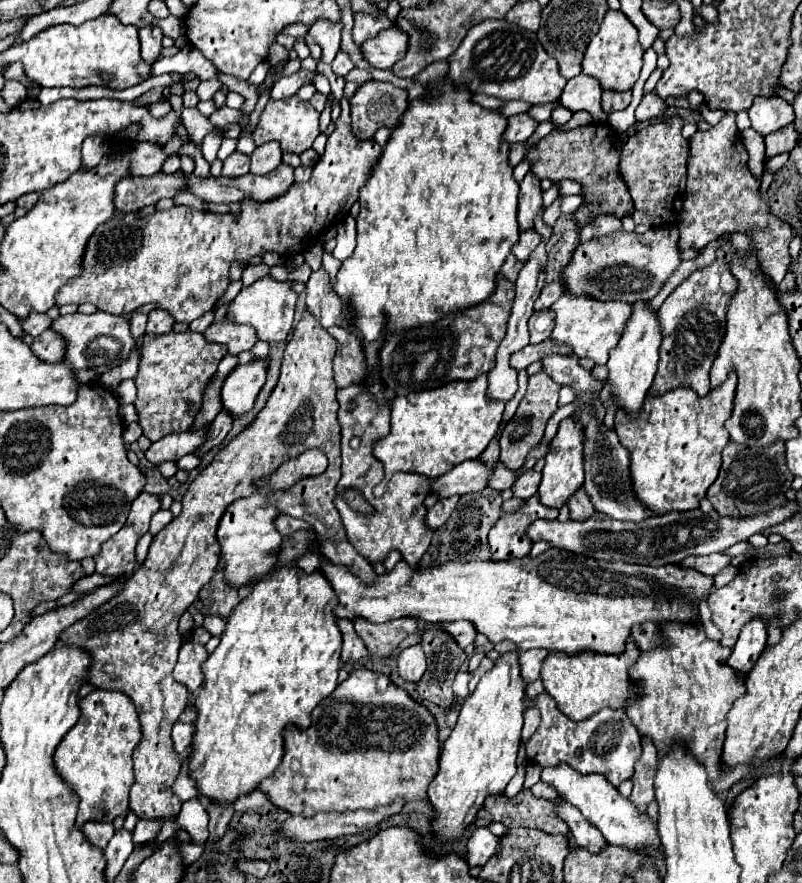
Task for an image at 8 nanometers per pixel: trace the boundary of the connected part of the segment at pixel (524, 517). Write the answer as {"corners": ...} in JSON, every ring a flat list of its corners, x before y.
{"corners":[[538,494,530,496,526,504,510,514,502,514,498,522,488,532,488,544,494,560,512,560,522,558,530,554,532,540,528,538,528,526,538,520,554,520,558,516,558,510,554,508,542,508,538,504]]}

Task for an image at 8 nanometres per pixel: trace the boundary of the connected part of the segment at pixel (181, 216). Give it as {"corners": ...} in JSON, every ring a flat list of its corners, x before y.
{"corners":[[340,100,342,114,336,122,334,132,328,136,326,152,316,162,312,180,304,184,294,184,282,198,270,200,266,204,258,202,242,202,242,214,236,220,234,214,214,214,209,211,198,211,190,206,174,206,164,212,154,212,150,216,134,216,132,214,116,214,106,224,98,226,94,234,90,236,86,244,86,252,82,256,82,274,70,284,62,286,56,294,56,304,84,304,90,302,98,310,110,312,110,314,122,314,128,316,136,308,156,302,160,308,168,310,176,322,190,324,192,320,200,318,204,312,212,310,218,298,228,288,228,270,232,260,240,260,242,266,246,266,246,260,252,256,262,256,266,252,278,252,284,256,306,252,310,246,314,246,324,228,334,226,342,218,348,216,352,204,358,200,360,188,368,180,370,168,376,164,382,148,376,144,376,140,358,140,350,130,350,106,348,100]]}

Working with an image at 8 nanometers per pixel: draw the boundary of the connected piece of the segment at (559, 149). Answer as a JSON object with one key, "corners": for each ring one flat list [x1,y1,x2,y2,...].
{"corners":[[594,122,572,132,550,132,538,146,528,150,526,160,532,162,532,172,538,178,550,178,552,182,570,178,584,186,582,198,586,200,586,206,576,210,580,228,598,214,614,214,622,218,634,212,626,184,622,176,618,176,620,150,616,150,614,146,614,130,606,124]]}

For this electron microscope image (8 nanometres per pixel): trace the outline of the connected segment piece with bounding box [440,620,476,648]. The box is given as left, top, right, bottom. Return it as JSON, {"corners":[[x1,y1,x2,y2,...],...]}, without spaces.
{"corners":[[460,620,460,622,448,622,448,624,442,624,440,628,446,630,456,640,456,644,460,648,466,648,468,644,472,644,474,642,474,636,476,636,474,626,472,624,466,624,464,620]]}

